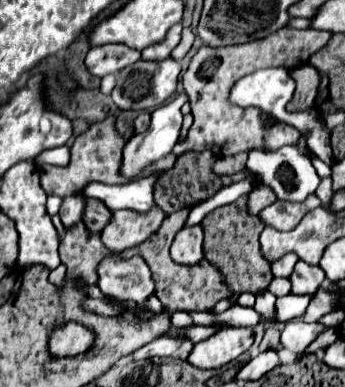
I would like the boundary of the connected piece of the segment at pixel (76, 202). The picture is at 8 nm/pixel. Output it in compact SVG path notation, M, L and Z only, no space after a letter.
M107 117L107 119L105 119L105 121L101 121L101 123L93 123L93 125L91 125L91 127L89 127L85 133L81 133L81 135L79 135L79 137L73 141L73 145L71 145L71 149L69 149L69 153L71 153L71 161L69 161L69 165L65 165L65 167L43 165L43 167L41 167L41 169L43 169L43 175L41 175L41 187L45 189L45 193L47 193L47 195L59 195L59 197L63 199L63 203L61 203L61 208L59 211L59 217L61 218L61 221L63 221L63 225L65 225L65 227L71 227L71 225L75 225L75 223L81 221L85 207L85 197L83 197L83 193L81 193L81 191L83 191L83 189L85 189L85 187L87 187L91 181L99 181L99 183L107 185L124 185L125 181L126 183L131 182L126 180L127 178L123 177L123 175L121 175L121 171L119 171L119 169L121 169L121 159L123 159L123 155L121 155L121 153L123 153L125 143L127 143L127 139L125 139L123 135L119 135L119 133L117 133L117 129L115 129L115 117Z

